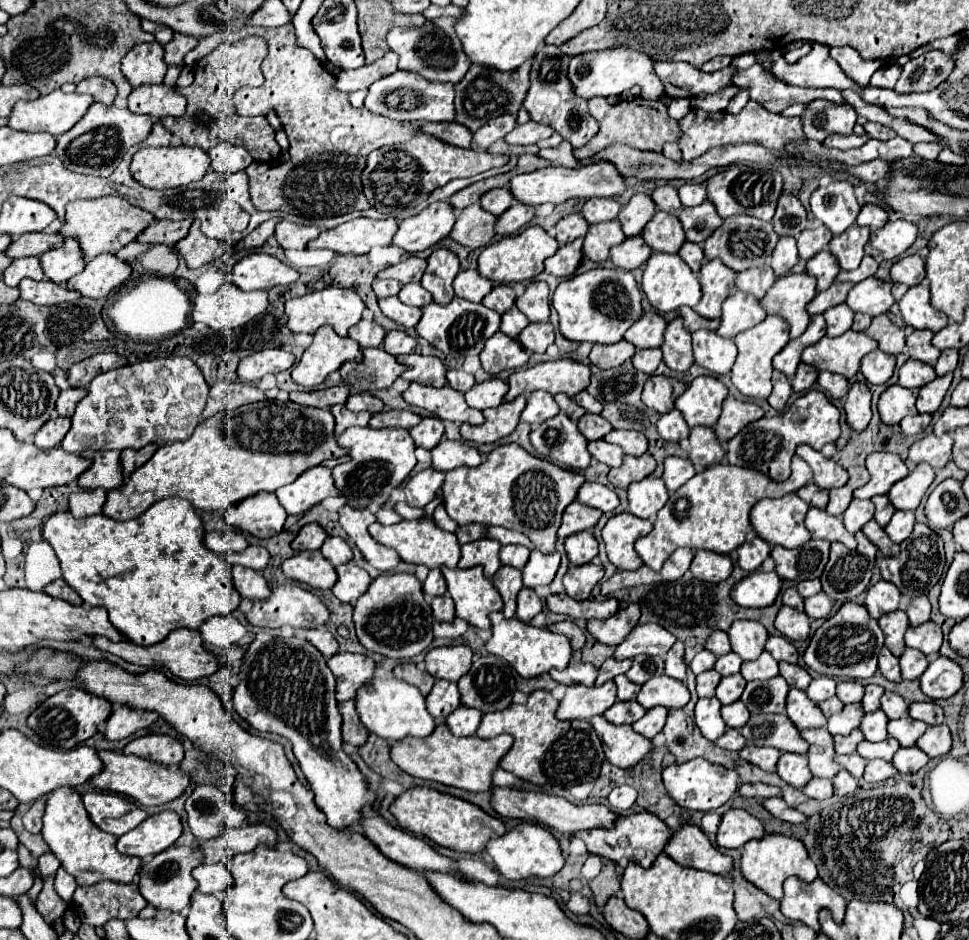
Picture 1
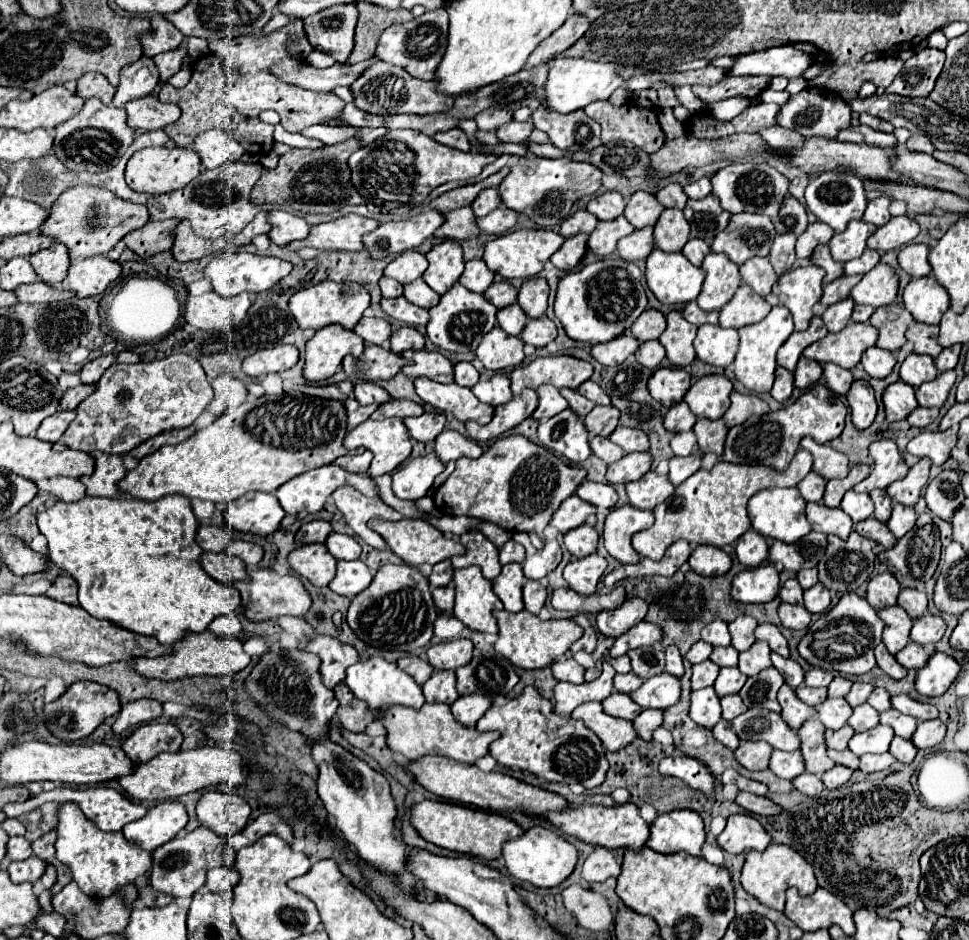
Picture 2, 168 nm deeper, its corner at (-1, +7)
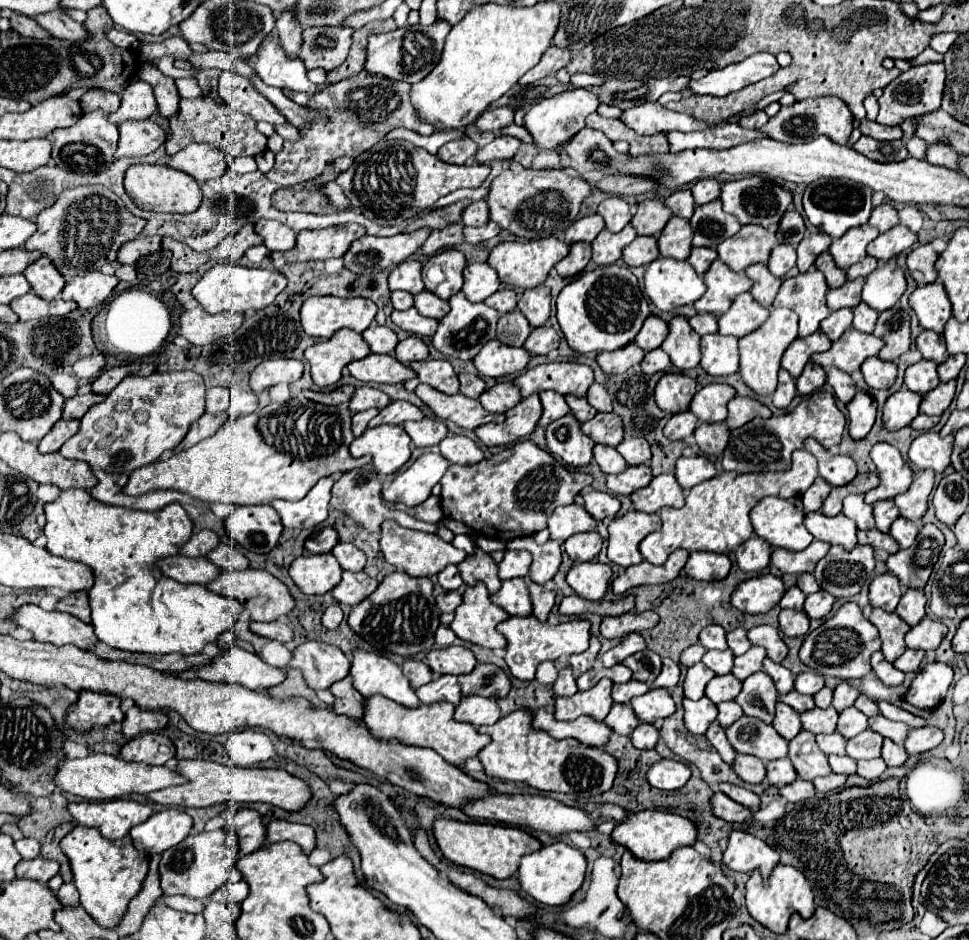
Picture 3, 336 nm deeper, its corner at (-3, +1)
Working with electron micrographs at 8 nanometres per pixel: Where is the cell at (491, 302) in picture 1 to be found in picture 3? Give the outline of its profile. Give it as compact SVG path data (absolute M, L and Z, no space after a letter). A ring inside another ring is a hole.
M505 288L505 290L499 290L493 296L489 296L485 300L485 304L495 308L499 314L507 314L507 312L513 312L517 308L517 294L515 294L515 290Z

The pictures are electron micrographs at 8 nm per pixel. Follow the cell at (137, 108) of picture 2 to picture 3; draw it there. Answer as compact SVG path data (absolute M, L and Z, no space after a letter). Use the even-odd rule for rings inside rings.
M127 120L119 124L119 144L115 158L147 156L165 142L165 132L151 120Z

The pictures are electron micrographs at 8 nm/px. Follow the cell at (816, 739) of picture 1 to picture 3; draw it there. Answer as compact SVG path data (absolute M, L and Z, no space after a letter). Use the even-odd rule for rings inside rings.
M801 730L789 742L789 760L801 780L813 780L817 776L827 776L831 772L827 756L817 748L815 734Z

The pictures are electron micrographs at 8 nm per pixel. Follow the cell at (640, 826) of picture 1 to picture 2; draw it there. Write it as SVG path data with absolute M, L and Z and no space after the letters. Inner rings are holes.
M633 802L621 804L621 806L575 806L571 810L565 812L549 812L545 814L545 818L555 824L561 832L577 836L579 840L591 844L591 846L603 846L603 848L629 848L629 850L641 850L647 842L649 836L649 824L641 818L639 814L639 806Z

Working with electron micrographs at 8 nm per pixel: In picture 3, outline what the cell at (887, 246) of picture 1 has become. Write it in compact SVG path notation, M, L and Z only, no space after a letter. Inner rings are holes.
M893 226L889 232L879 234L869 246L867 246L867 254L877 258L877 260L891 260L897 254L901 254L903 250L911 248L917 242L917 234L913 234L907 226Z

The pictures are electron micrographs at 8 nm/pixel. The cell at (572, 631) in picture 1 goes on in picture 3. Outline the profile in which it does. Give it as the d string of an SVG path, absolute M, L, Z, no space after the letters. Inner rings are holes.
M591 636L589 648L587 648L585 652L581 652L581 654L575 654L575 656L571 656L571 658L569 658L569 666L575 670L575 674L583 674L583 672L587 672L589 668L593 668L599 648L601 648L601 644L599 644L599 638Z

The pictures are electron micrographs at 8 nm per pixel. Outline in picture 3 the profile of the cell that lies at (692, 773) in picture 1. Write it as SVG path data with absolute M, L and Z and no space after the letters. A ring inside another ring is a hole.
M663 758L649 768L647 782L659 790L677 790L687 784L689 776L691 776L691 770L687 764Z

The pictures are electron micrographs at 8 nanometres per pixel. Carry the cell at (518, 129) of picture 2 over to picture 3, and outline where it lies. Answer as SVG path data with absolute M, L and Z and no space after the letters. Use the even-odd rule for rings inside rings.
M497 136L491 144L477 150L473 160L477 164L489 164L491 160L511 160L517 152L521 142L513 136Z

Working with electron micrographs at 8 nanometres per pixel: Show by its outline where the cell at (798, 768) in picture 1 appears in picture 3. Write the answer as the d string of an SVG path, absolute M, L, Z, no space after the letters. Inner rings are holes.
M787 758L771 760L771 762L767 762L767 780L773 786L785 786L785 784L797 780L797 772L793 770L793 764Z

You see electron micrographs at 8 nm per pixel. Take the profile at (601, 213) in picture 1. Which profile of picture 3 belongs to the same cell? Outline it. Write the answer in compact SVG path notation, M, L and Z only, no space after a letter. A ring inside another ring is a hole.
M609 196L605 202L599 204L597 212L603 216L605 226L611 232L621 232L633 218L629 212L629 204L621 196Z

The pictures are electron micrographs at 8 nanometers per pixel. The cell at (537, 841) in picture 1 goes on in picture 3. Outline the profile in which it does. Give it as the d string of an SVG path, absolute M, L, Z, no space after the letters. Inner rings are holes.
M557 842L541 848L539 852L523 856L517 878L521 882L521 888L537 902L547 906L563 906L581 888L585 880L585 870L587 870L587 860L583 852L565 842Z

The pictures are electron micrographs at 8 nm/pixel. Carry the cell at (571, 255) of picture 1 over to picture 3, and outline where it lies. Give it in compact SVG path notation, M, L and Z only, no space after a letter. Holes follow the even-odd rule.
M577 242L571 246L571 252L561 262L557 262L555 270L563 278L575 278L585 270L589 260L591 260L591 244Z

